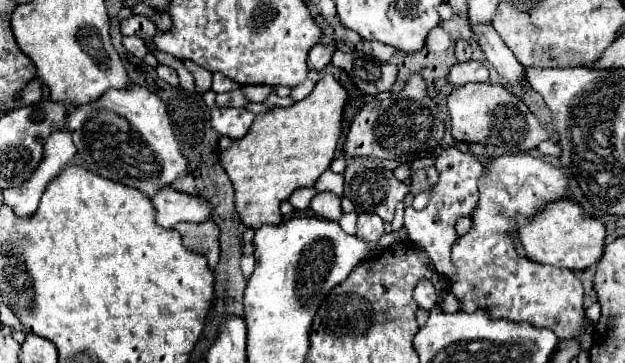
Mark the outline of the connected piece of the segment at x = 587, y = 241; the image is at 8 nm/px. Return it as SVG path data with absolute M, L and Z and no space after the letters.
M558 200L548 204L540 214L534 216L530 222L518 222L520 224L520 242L526 250L526 258L538 264L550 264L560 266L568 270L586 270L592 264L600 262L604 256L604 238L606 228L600 220L590 218L578 204L570 200Z

